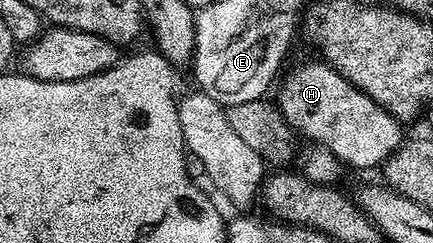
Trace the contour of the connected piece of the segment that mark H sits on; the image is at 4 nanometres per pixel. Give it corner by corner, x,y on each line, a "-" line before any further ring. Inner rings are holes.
327,63
319,64
304,65
281,83
280,113
299,136
301,133
309,142
329,149
349,170
383,166
402,144
401,122
374,103
370,95
354,87
337,69

